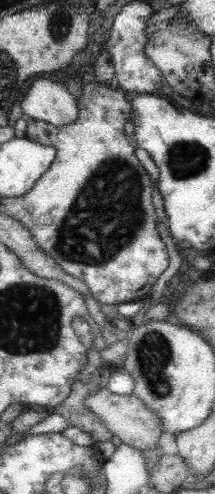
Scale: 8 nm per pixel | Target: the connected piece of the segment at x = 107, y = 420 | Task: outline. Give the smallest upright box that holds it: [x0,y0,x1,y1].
[86,389,162,451]

